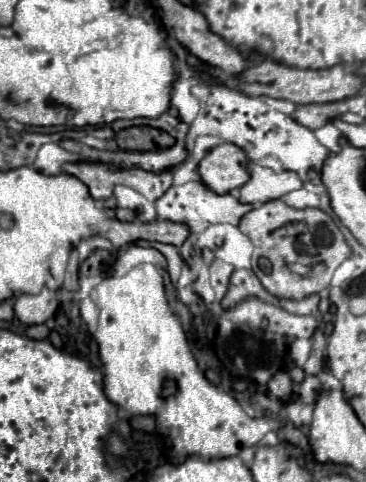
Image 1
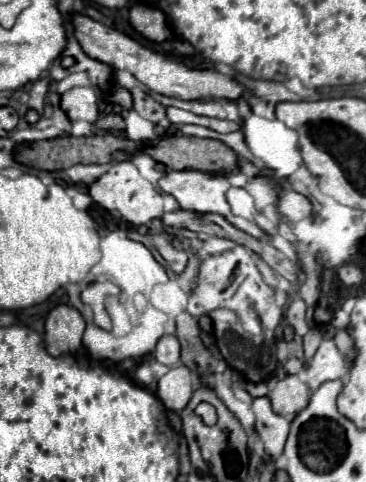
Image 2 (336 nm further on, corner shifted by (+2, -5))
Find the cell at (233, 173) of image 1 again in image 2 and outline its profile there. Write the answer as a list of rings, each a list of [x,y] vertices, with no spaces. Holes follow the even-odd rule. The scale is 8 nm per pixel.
[[[170,170],[170,172],[166,172],[166,174],[158,180],[158,186],[160,186],[162,192],[174,196],[182,210],[192,210],[192,212],[200,212],[200,214],[204,214],[204,212],[216,212],[216,214],[226,216],[236,228],[242,228],[244,232],[248,232],[248,234],[252,234],[252,236],[258,236],[258,238],[262,236],[262,232],[260,232],[252,222],[244,222],[244,220],[234,218],[234,216],[230,214],[230,206],[228,206],[226,196],[224,196],[226,190],[230,188],[230,182],[228,182],[228,178],[222,176],[222,174],[208,174],[208,172],[198,172],[198,170],[182,170],[182,172]]]

